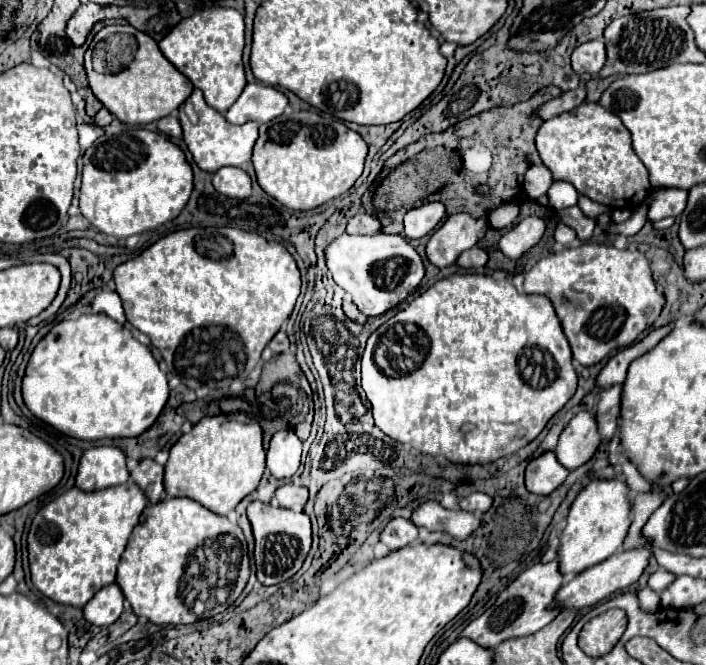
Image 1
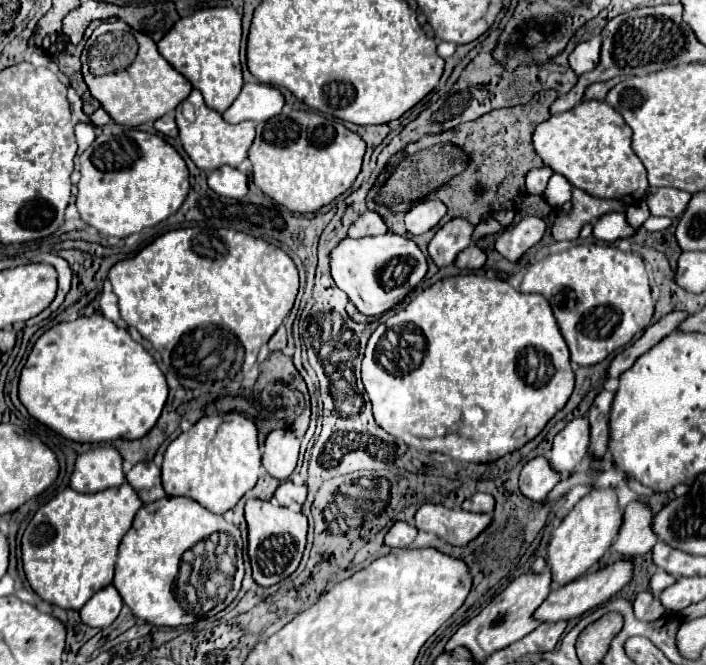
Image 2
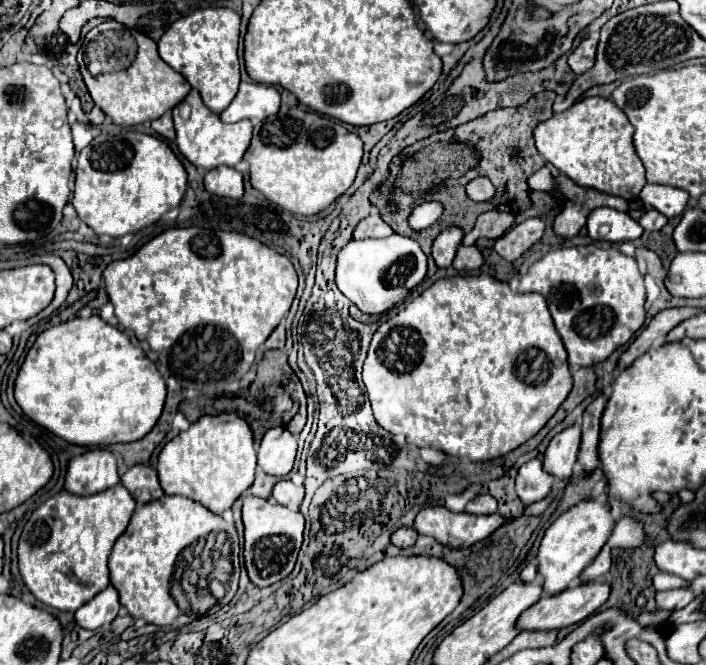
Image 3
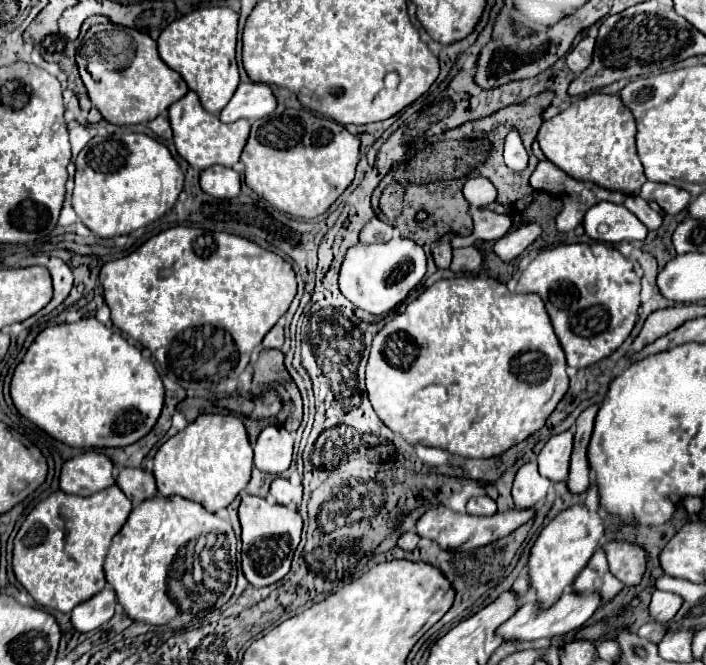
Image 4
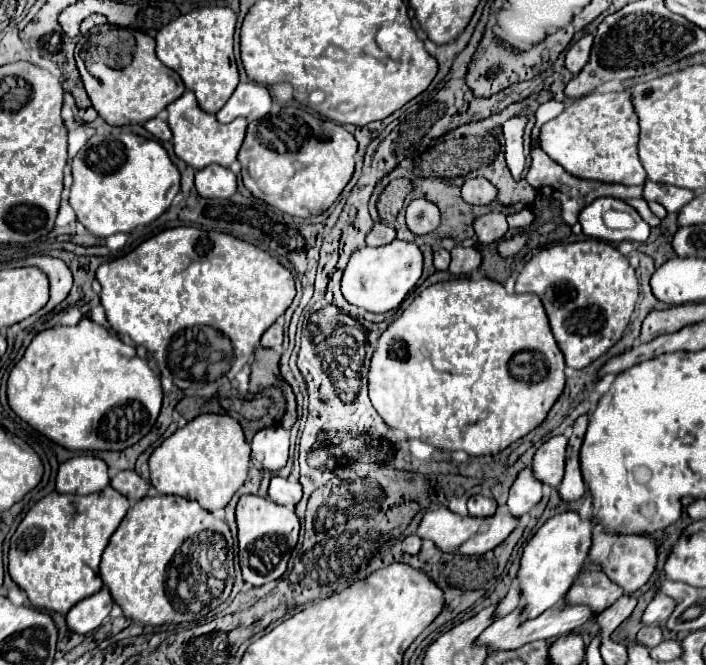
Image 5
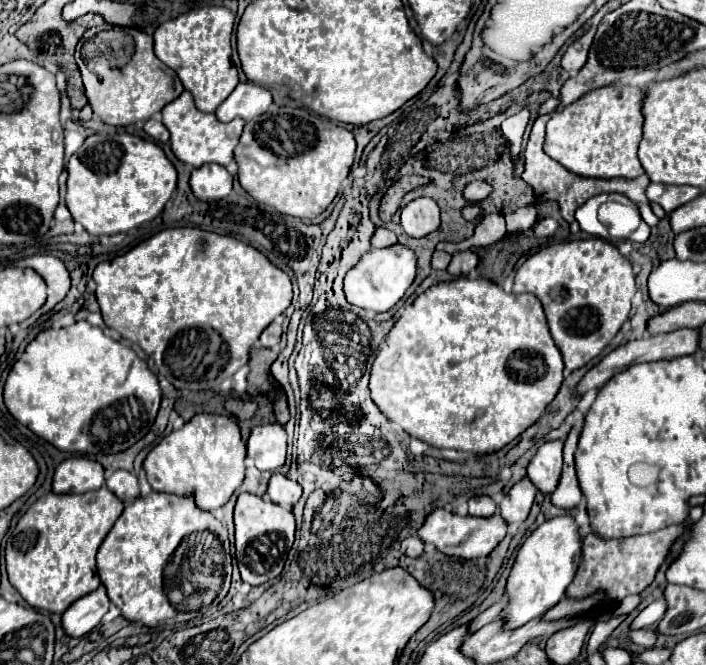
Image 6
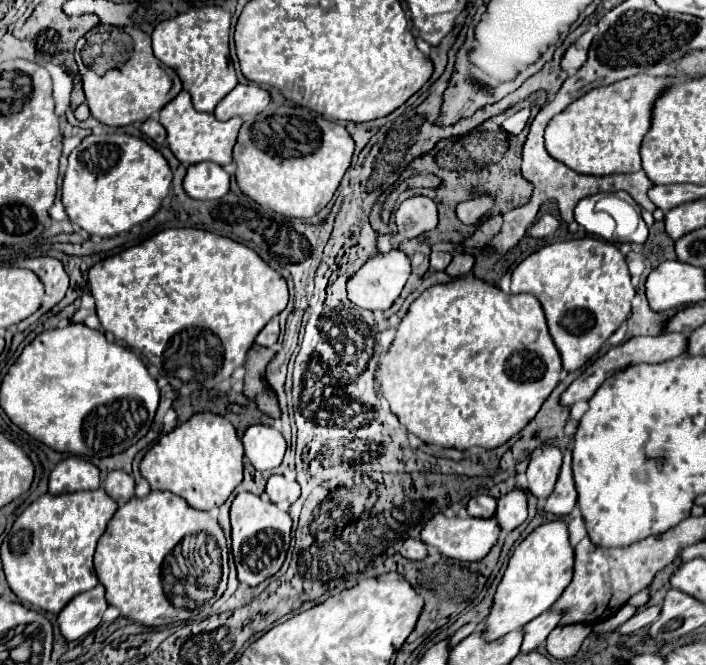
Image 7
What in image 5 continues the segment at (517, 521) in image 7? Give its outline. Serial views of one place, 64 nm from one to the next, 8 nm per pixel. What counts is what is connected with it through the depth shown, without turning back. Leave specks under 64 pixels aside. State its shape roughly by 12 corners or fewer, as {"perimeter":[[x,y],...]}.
{"perimeter":[[524,468],[510,488],[510,514],[524,518],[542,500],[540,480]]}

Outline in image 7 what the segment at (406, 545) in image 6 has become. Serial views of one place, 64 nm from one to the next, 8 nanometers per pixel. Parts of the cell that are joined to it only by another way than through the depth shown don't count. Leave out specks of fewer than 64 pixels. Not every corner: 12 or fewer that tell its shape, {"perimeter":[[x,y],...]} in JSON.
{"perimeter":[[408,538],[400,554],[410,560],[426,558],[426,544]]}

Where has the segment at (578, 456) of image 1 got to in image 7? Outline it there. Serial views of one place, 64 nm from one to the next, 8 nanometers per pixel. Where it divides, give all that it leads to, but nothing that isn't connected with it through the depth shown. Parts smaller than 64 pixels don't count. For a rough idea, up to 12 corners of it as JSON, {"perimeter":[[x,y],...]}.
{"perimeter":[[558,446],[530,460],[528,492],[538,502],[552,494],[562,466]]}

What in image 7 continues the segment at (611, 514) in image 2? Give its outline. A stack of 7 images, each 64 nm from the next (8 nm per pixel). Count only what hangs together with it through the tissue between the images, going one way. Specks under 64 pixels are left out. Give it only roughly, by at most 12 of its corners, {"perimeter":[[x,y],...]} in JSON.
{"perimeter":[[552,520],[514,550],[486,640],[522,628],[572,580],[568,524]]}

